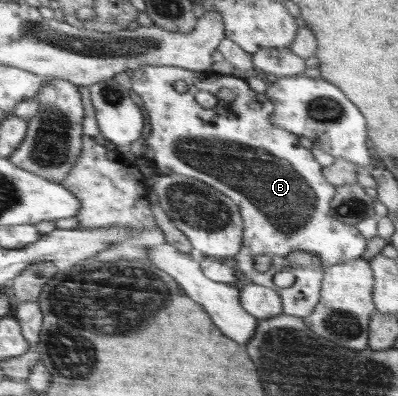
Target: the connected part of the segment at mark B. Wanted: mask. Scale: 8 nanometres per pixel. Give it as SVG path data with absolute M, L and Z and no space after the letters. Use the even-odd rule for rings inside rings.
M144 65L130 72L133 91L143 100L145 109L149 111L149 121L151 121L151 133L145 141L147 149L145 149L143 157L149 161L149 165L155 169L156 173L194 177L231 198L240 207L244 223L242 246L237 255L234 255L234 259L237 261L235 269L238 274L249 279L251 283L269 287L277 292L282 301L282 313L300 318L307 317L320 300L324 269L327 266L361 258L368 241L355 226L345 225L331 214L330 201L335 195L336 187L324 178L322 167L311 154L312 151L301 147L298 135L270 122L269 116L274 110L270 99L266 97L265 92L259 93L258 103L258 93L249 89L246 81L239 76L150 65ZM177 81L184 81L187 84L187 92L181 94L173 88L173 83ZM199 91L209 91L219 97L219 105L211 109L202 107L195 100L195 95ZM299 250L317 255L323 266L303 266L289 262L287 255ZM257 255L271 257L271 266L267 271L255 270L253 259ZM279 271L290 271L295 275L292 287L281 289L275 285L273 275Z

